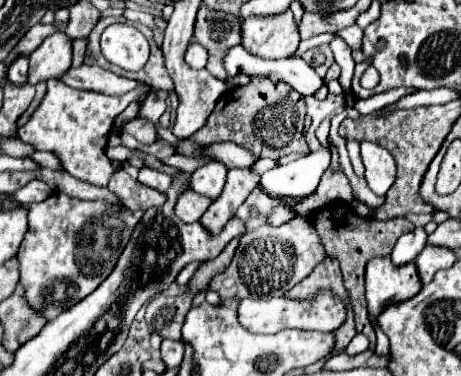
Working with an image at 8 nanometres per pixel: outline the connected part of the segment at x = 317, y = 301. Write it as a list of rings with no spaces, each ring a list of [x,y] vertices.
[[[329,291],[315,295],[313,301],[293,301],[285,297],[255,301],[255,299],[241,299],[237,307],[237,319],[249,333],[277,333],[281,329],[313,329],[313,331],[335,331],[345,319],[345,305],[341,299]]]

